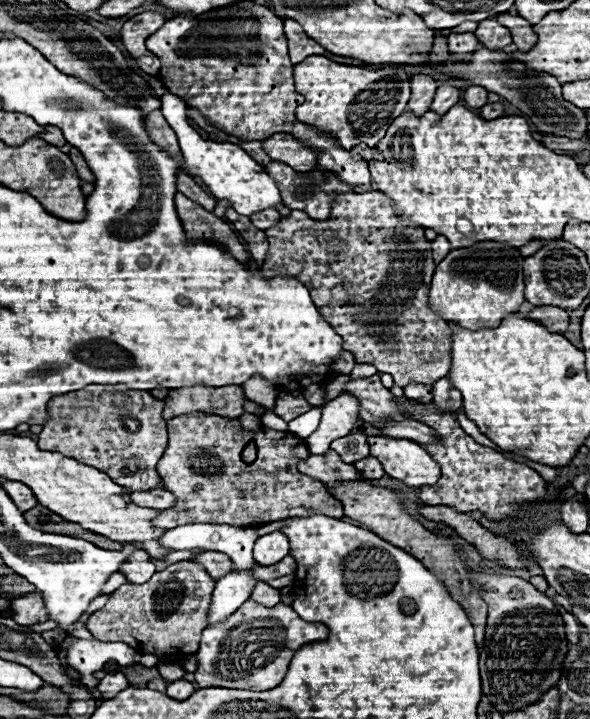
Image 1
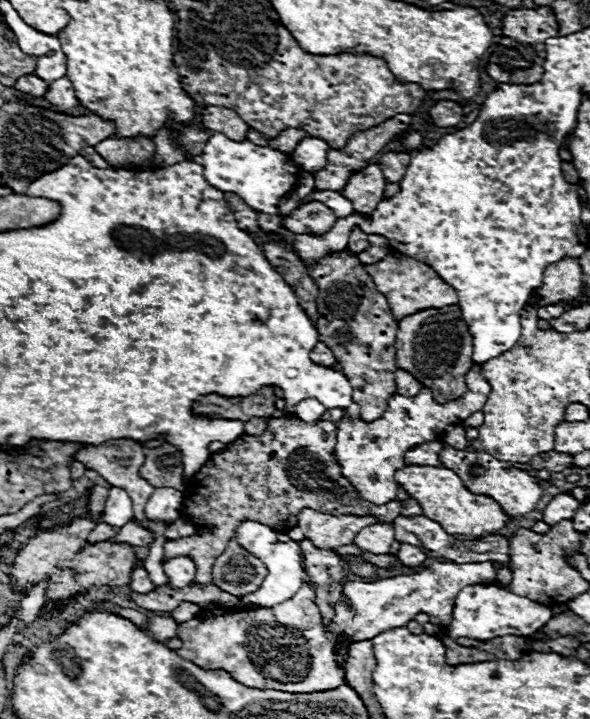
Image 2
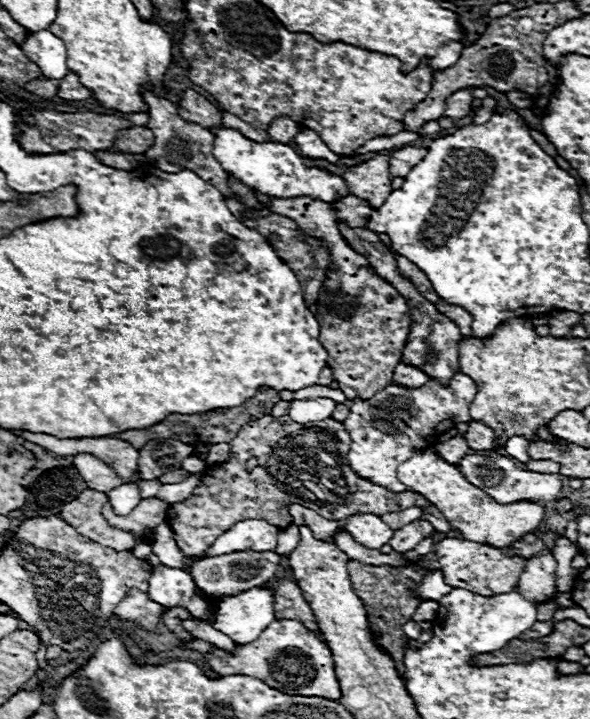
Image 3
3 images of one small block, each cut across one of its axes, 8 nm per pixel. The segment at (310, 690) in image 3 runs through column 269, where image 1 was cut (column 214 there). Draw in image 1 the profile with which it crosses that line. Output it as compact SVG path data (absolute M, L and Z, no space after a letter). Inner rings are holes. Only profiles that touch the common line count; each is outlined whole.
M254 600L242 604L226 622L214 624L214 628L206 628L202 632L198 656L198 668L194 672L200 688L208 686L226 686L226 688L242 688L242 690L270 690L284 680L290 660L298 648L310 644L314 640L326 640L328 628L320 622L304 622L292 606L276 604L274 608L266 608ZM274 618L278 630L232 630L236 626L246 624L248 628L256 620Z

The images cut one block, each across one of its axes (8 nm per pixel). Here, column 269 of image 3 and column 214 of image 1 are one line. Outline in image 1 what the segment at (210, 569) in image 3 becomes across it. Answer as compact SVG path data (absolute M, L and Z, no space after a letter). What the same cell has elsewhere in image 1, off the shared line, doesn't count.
M200 552L198 554L198 560L194 558L194 562L198 562L200 566L206 568L206 572L218 580L230 572L234 572L234 564L232 560L228 560L226 554L220 554L220 552Z

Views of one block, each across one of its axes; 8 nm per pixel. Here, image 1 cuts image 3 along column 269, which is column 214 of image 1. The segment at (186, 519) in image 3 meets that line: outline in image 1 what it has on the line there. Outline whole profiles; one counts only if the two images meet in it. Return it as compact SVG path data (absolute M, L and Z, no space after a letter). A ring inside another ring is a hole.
M182 414L168 422L168 448L158 462L158 476L162 478L162 488L176 496L174 508L160 512L152 526L158 528L174 528L190 522L220 522L232 526L258 526L282 518L294 516L334 516L342 518L342 504L330 496L326 486L314 478L308 478L296 470L296 464L310 456L306 442L290 432L278 432L260 428L258 432L244 432L238 420L222 420L220 416L208 414ZM254 442L258 450L258 458L252 464L242 460L242 450L246 444Z

